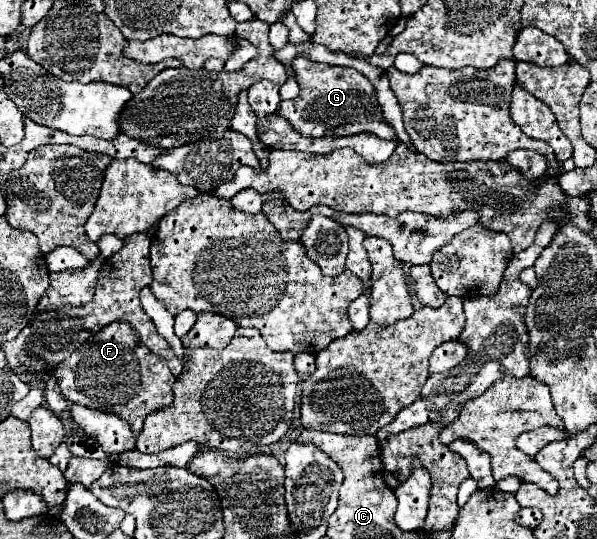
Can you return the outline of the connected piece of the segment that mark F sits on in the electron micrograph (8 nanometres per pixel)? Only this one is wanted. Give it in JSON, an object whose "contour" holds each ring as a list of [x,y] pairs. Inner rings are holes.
{"contour":[[[114,321],[100,329],[52,373],[58,379],[58,387],[64,399],[88,409],[118,415],[130,423],[134,437],[140,435],[144,419],[150,413],[170,407],[174,401],[172,385],[176,377],[170,373],[164,359],[148,351],[140,343],[136,331],[124,321]]]}

